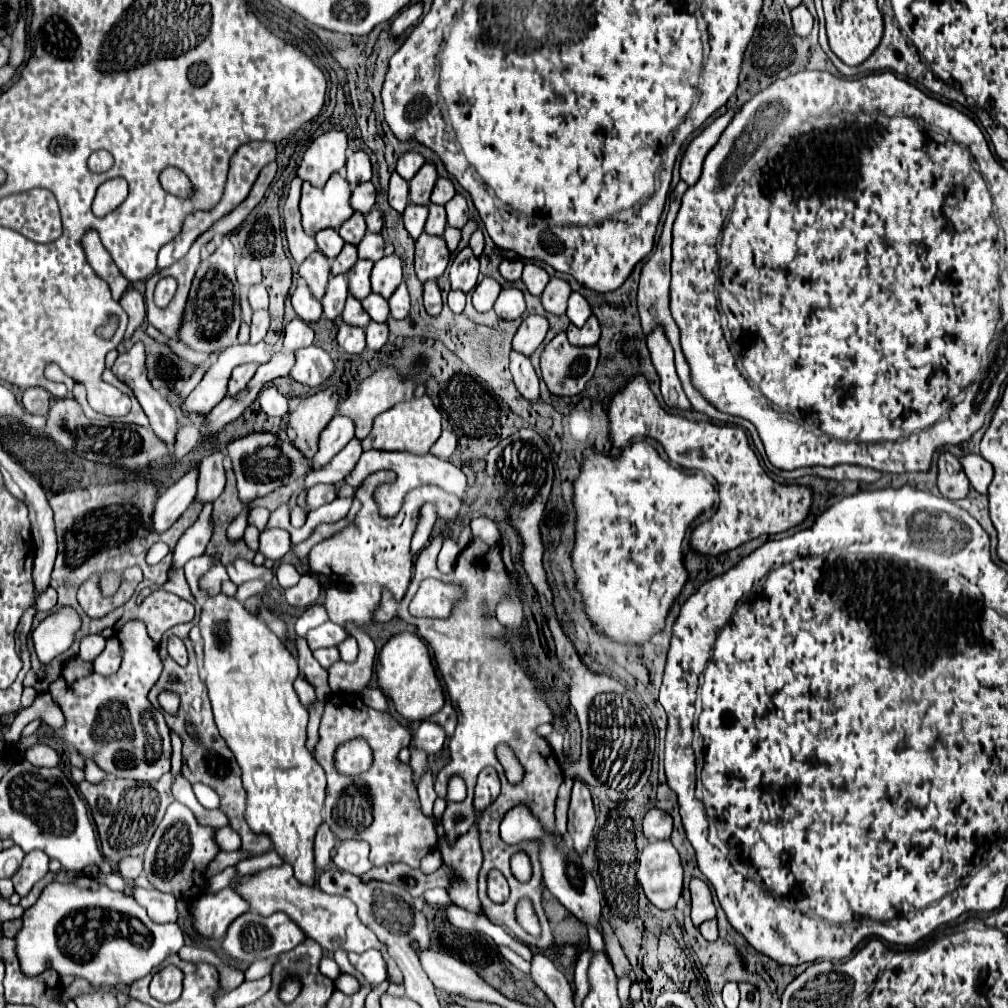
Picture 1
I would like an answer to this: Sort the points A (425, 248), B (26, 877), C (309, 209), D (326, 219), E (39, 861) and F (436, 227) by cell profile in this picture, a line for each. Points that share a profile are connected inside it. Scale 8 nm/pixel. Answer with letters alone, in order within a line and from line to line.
A
B E
C D
F

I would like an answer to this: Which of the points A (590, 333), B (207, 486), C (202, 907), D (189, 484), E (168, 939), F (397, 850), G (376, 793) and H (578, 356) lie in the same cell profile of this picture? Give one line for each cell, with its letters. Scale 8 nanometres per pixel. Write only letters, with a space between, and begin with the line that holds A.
A
B
C
D
E
F G
H

